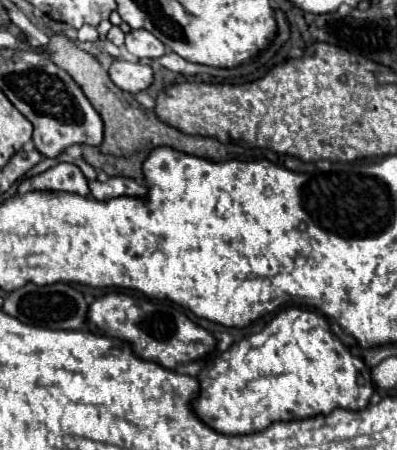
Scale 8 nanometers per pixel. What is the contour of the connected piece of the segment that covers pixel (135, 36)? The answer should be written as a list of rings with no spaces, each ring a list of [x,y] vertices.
[[[131,30],[125,34],[125,48],[137,58],[159,58],[167,52],[161,40],[145,30]]]

